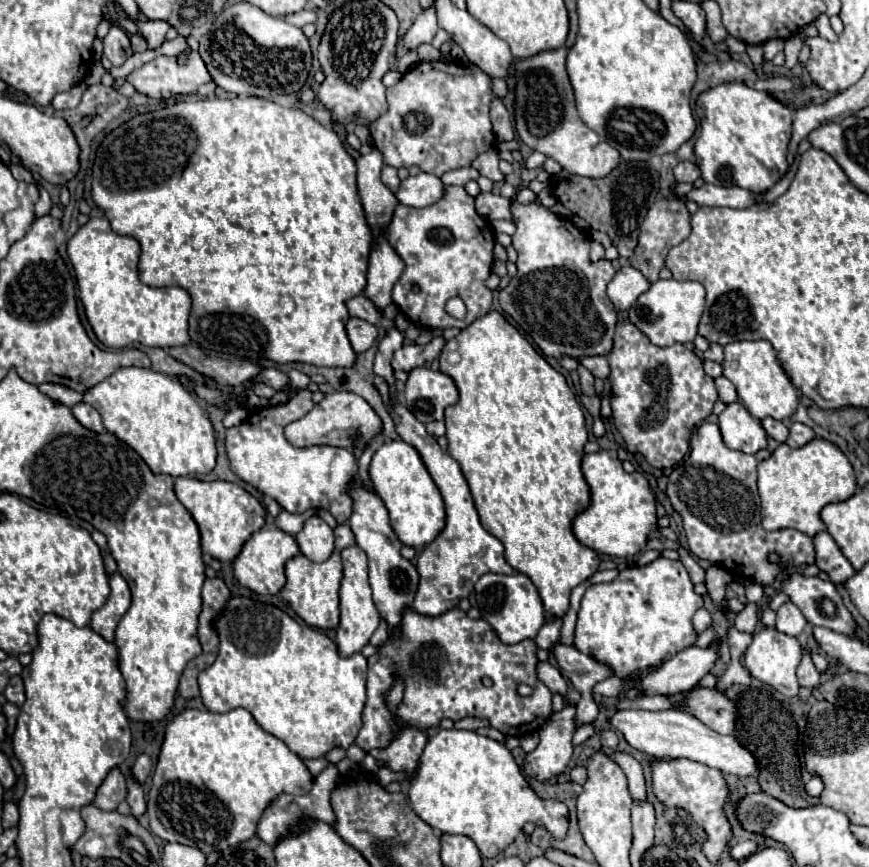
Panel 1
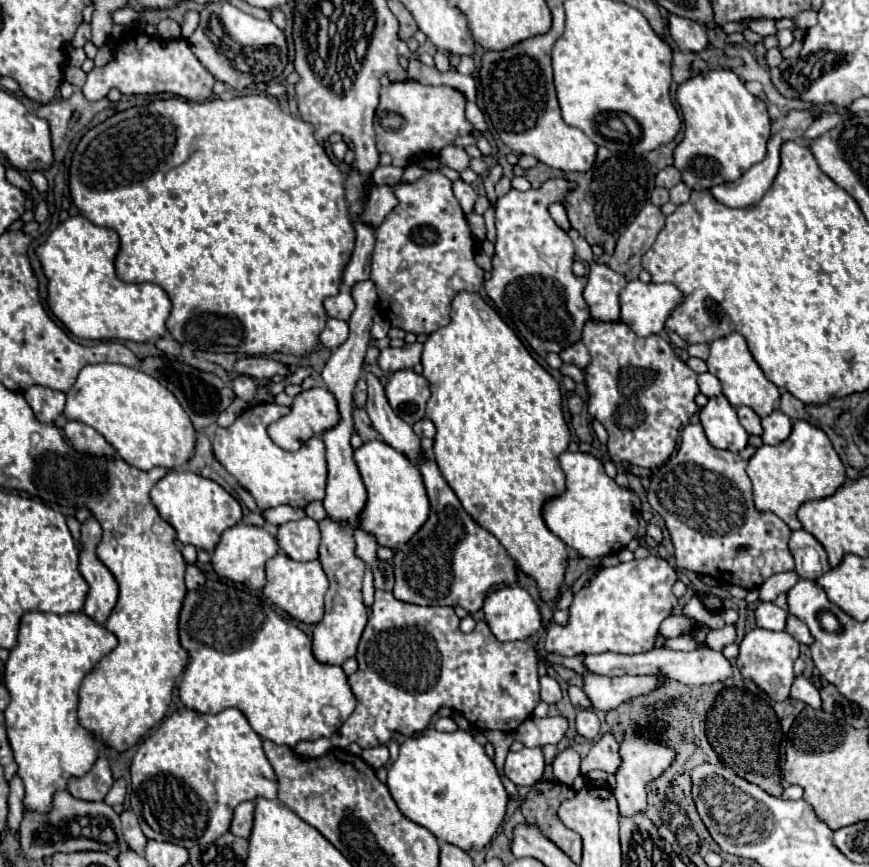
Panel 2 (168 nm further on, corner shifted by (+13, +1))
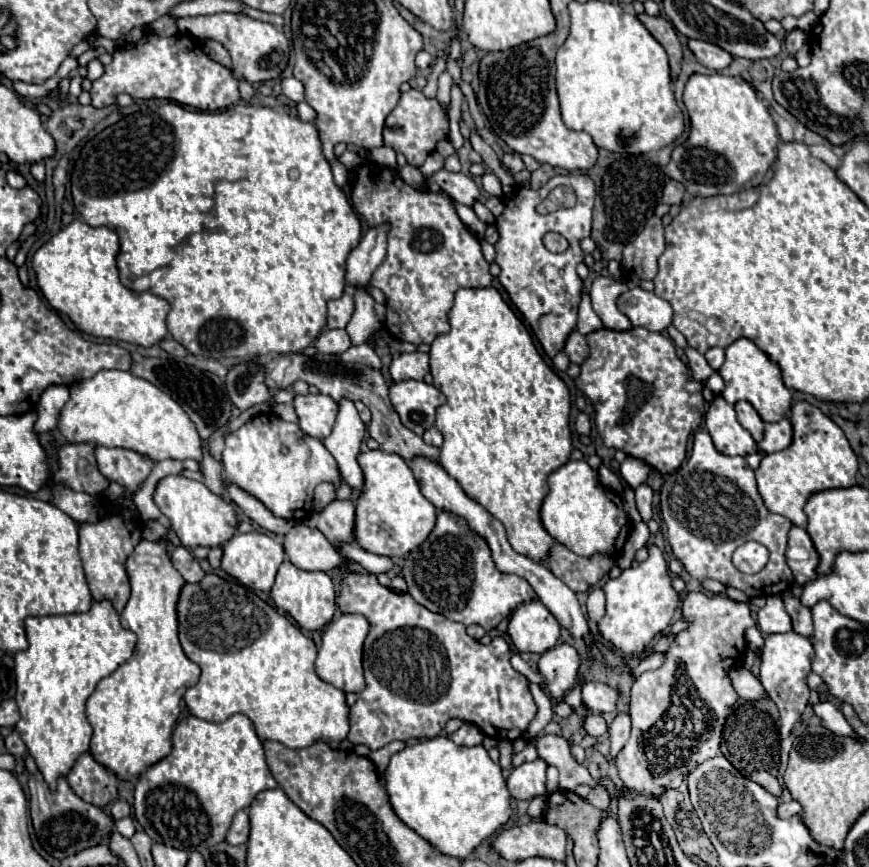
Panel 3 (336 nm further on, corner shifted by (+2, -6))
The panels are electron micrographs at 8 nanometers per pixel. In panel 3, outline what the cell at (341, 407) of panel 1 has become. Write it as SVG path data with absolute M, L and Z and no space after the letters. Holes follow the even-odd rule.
M323 394L295 396L293 406L299 416L299 426L303 434L311 438L319 438L319 440L331 434L331 428L339 412L339 404L333 398Z

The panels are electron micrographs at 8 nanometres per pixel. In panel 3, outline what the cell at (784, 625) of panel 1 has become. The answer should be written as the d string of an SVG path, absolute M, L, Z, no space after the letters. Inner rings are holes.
M769 596L767 604L759 610L759 630L763 634L783 634L783 632L791 632L791 616L785 610L785 604L781 600L781 596Z

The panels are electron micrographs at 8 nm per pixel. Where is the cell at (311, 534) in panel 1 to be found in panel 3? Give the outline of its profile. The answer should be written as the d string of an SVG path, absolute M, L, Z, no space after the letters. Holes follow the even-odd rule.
M297 524L285 534L283 548L287 558L301 570L329 572L337 568L337 562L341 562L341 556L333 550L321 530L305 524Z

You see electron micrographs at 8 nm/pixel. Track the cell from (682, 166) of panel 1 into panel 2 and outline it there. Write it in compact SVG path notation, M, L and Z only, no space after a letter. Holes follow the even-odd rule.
M666 167L656 175L656 185L664 187L664 189L672 189L676 183L680 183L680 173L676 167Z

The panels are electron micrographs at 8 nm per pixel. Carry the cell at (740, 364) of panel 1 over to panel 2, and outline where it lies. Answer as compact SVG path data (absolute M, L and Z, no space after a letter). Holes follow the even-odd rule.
M730 333L722 339L716 339L710 347L710 357L706 363L708 363L708 371L720 379L722 393L726 395L726 399L730 401L732 407L740 407L740 405L752 407L758 417L766 417L776 409L780 391L772 381L768 381L764 377L762 369L758 367L752 353L748 351L746 339L740 333Z

